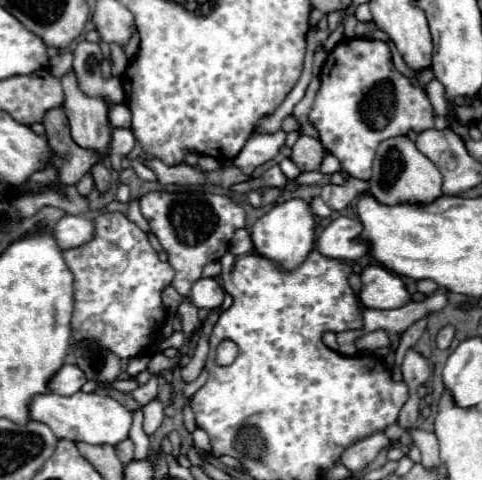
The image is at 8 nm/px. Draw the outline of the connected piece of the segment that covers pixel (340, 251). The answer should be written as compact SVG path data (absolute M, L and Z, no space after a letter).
M339 216L317 238L315 250L333 260L357 260L369 252L369 244L357 240L363 226L357 218Z

